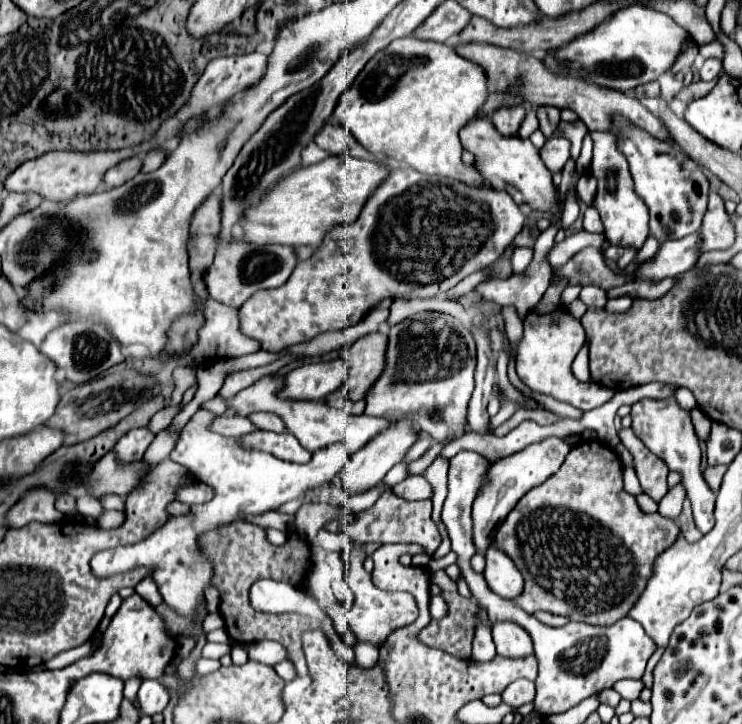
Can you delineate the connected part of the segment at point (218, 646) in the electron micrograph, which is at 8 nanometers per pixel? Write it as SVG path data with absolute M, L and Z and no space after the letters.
M206 643L204 645L204 657L220 659L220 657L224 657L228 653L230 653L230 645L226 645L226 643Z

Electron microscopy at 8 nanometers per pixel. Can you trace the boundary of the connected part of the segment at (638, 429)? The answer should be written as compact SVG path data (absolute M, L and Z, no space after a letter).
M640 399L632 405L632 429L636 437L654 453L658 455L670 471L680 471L682 483L686 487L686 495L692 501L694 521L702 533L708 533L714 527L714 499L716 495L708 489L702 473L700 473L700 443L694 433L690 413L682 409L676 399Z

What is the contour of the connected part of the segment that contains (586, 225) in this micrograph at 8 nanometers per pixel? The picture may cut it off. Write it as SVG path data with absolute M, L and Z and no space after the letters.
M588 209L584 213L582 229L590 231L590 233L602 233L602 221L600 221L600 215L596 215L596 209Z

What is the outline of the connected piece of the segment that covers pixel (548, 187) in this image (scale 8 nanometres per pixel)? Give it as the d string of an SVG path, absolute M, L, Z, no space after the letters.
M476 115L460 129L460 141L462 147L474 155L476 169L492 189L504 189L518 205L526 205L530 209L558 209L558 195L552 185L552 175L548 173L538 149L530 143L530 139L520 139L518 135L504 137L496 131L494 123L486 115Z

